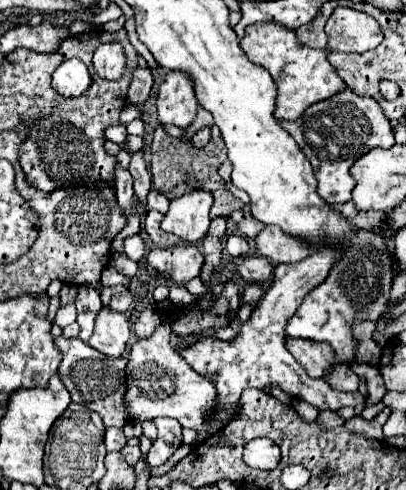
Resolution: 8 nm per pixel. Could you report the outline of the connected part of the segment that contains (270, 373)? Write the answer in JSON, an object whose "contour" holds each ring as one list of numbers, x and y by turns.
{"contour":[[314,250,306,260,292,264,276,264,270,288,256,304,252,318,242,324,236,340,224,342,216,338,200,338,196,344,180,352,198,374,214,380,218,388,218,406,214,414,216,418,222,418,222,422,228,420,244,388,262,390,268,384,280,386,292,398,300,396,300,400,314,404,318,410,340,410,344,406,354,408,358,402,364,400,360,392,340,392,332,388,326,380,310,378,306,370,286,350,286,322,292,318,294,310,298,310,302,298,306,298,306,294,314,290,314,286,320,286,326,280,326,274,330,274,330,266,334,266,334,250]]}

